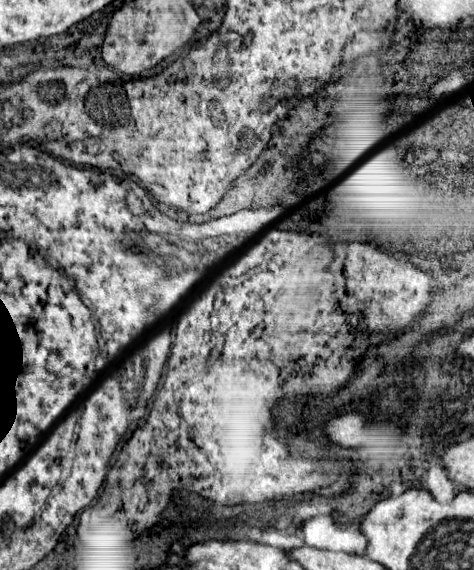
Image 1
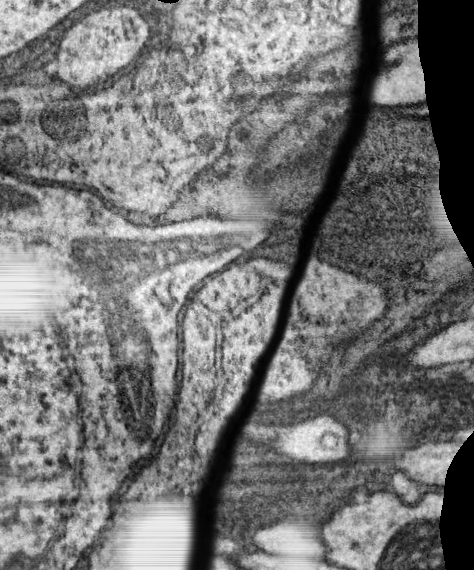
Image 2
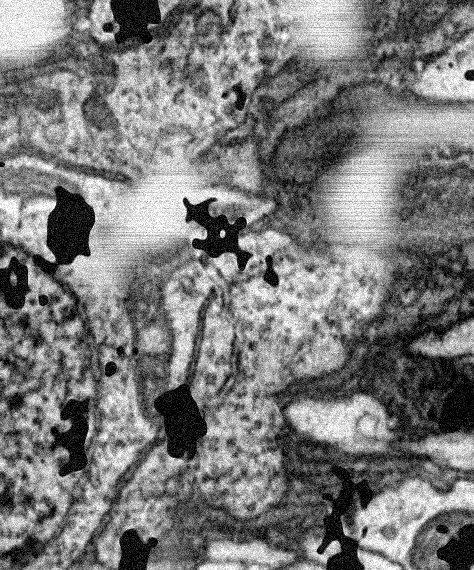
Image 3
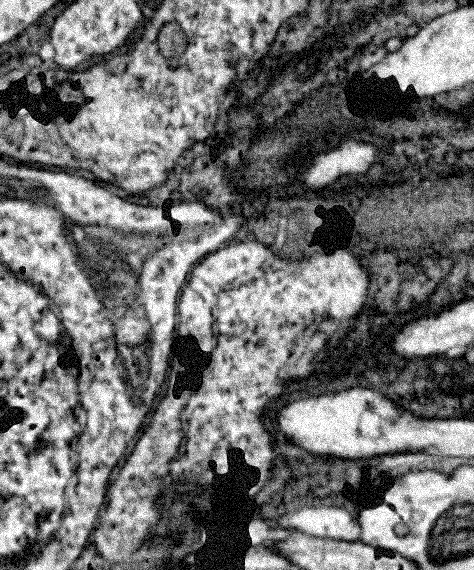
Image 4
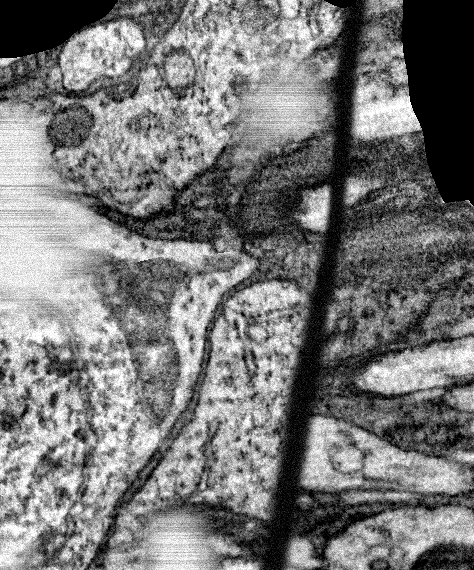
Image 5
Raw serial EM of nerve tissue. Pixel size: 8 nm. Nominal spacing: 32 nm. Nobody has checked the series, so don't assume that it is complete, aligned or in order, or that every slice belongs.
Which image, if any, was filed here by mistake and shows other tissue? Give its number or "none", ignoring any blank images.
none

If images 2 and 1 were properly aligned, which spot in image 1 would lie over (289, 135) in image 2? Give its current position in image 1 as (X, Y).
(321, 130)

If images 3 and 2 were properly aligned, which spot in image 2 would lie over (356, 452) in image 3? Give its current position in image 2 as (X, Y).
(317, 467)

